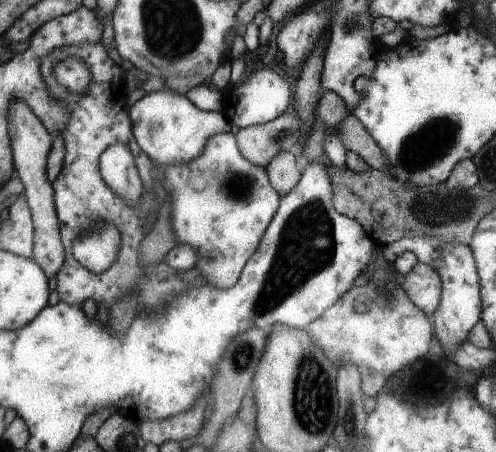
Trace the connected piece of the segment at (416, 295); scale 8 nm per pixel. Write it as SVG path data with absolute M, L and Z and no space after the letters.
M418 262L404 275L400 286L408 294L409 300L426 315L432 317L440 306L442 280L432 266Z

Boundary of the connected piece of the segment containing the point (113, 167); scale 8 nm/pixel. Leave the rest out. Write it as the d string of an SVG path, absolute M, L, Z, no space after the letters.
M115 143L102 150L100 168L104 181L130 204L144 194L144 184L133 154L123 143Z

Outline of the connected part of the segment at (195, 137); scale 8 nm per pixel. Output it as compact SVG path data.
M167 86L160 92L148 92L144 98L140 98L130 107L130 119L138 145L150 159L159 164L186 163L197 159L210 137L217 133L230 133L232 130L231 122L222 113L202 111L186 96Z

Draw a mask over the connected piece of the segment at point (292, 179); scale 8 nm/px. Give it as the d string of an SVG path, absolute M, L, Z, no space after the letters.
M294 151L277 154L265 168L268 170L273 188L280 194L281 199L284 199L294 189L294 186L299 184L303 174L298 170Z

